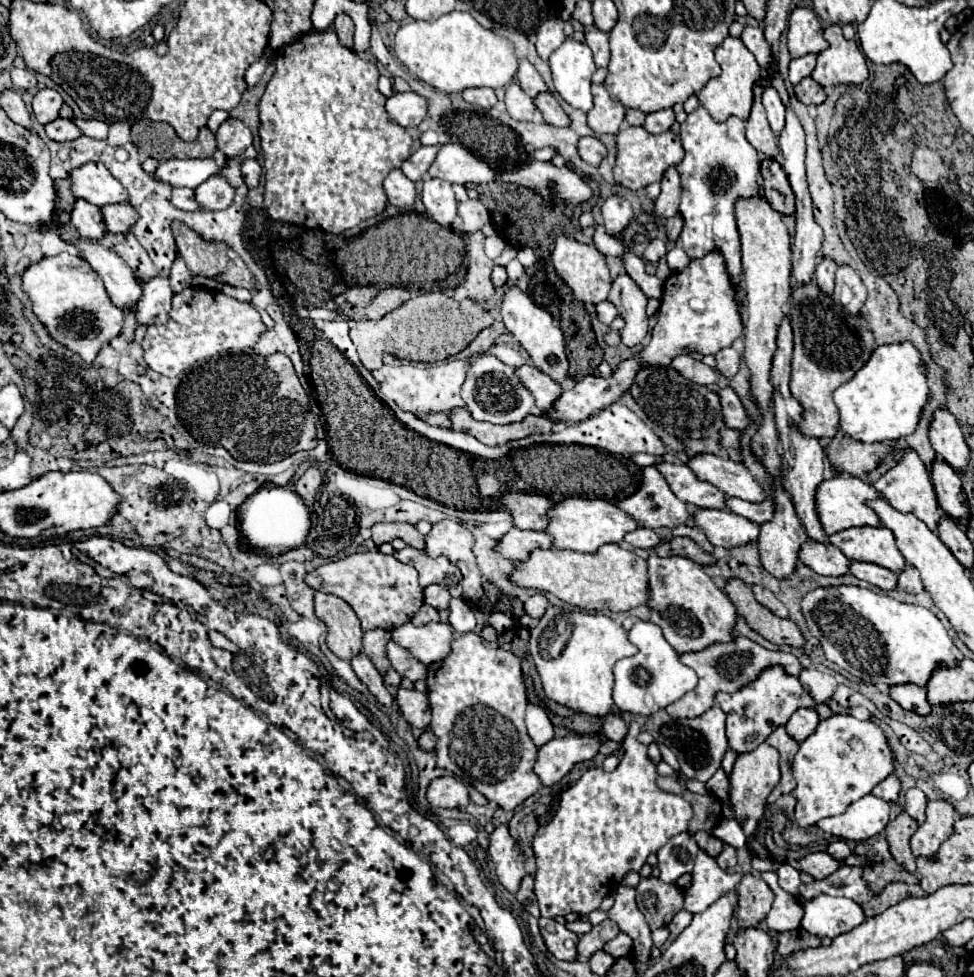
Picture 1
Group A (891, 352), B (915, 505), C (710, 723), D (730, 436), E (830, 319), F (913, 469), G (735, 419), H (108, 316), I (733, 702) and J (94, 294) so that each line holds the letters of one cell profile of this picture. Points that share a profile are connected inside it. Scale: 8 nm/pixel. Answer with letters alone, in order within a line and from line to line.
A
B F
C
D
E
G
H J
I

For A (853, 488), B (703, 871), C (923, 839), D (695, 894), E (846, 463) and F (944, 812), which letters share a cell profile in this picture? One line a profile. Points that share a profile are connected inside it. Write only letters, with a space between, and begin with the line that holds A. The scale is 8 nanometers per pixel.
A
B D
C F
E

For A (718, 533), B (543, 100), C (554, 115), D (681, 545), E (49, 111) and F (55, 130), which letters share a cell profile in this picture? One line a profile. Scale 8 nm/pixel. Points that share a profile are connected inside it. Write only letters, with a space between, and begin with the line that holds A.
A
B C
D
E
F

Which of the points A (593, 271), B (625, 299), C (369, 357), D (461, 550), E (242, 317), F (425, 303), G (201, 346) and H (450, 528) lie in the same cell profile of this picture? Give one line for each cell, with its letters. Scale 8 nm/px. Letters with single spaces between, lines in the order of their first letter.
A
B
C F
D H
E G

